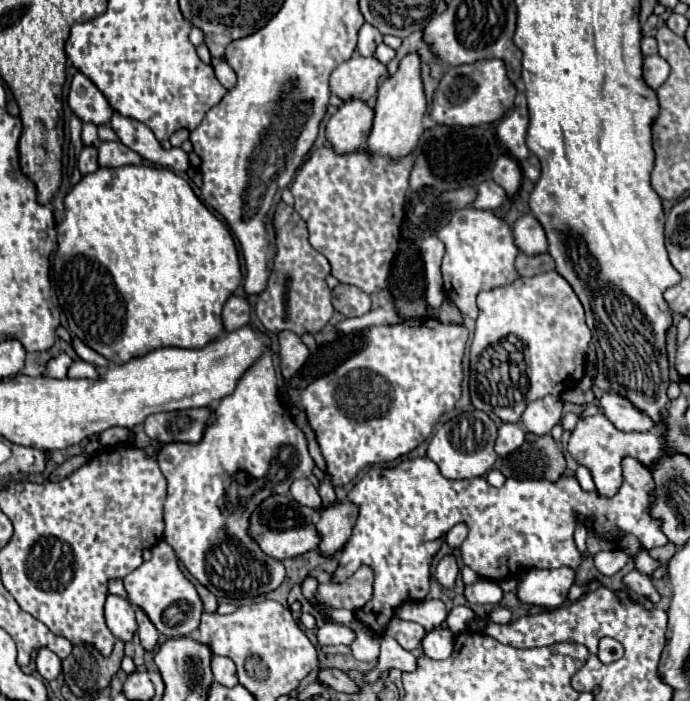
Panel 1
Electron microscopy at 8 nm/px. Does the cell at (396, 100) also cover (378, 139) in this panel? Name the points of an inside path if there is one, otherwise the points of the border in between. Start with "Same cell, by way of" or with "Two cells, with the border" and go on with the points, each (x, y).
Same cell, by way of (380, 118)

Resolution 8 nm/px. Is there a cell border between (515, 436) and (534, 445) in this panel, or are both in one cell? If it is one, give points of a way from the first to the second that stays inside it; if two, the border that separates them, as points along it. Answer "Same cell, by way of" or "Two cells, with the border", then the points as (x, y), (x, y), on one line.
Two cells, with the border (499, 458), (503, 456), (508, 456), (511, 452), (517, 451), (525, 443), (526, 433)

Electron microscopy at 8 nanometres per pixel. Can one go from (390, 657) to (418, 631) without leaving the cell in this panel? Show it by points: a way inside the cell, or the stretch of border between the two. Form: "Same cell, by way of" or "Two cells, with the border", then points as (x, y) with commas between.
Two cells, with the border (382, 637), (390, 636), (391, 638), (397, 640), (397, 642), (405, 650), (415, 652)

